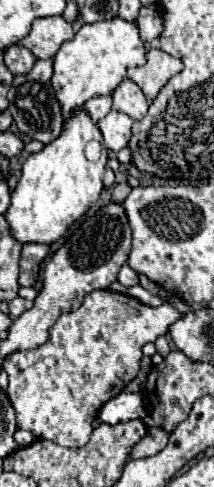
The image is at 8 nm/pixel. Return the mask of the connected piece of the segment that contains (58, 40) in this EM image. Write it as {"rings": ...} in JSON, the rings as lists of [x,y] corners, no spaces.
{"rings":[[[44,17],[32,23],[32,31],[20,41],[38,59],[54,57],[60,45],[74,37],[72,25],[64,17]]]}

